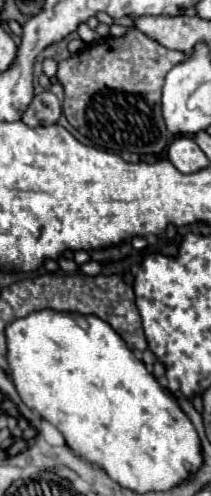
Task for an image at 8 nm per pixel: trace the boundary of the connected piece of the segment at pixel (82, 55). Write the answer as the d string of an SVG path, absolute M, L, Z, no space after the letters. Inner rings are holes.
M136 28L118 38L108 36L88 44L58 66L56 76L64 88L64 116L82 136L102 150L114 154L160 154L174 138L162 118L162 86L166 74L182 58L186 58L184 52L168 50Z

